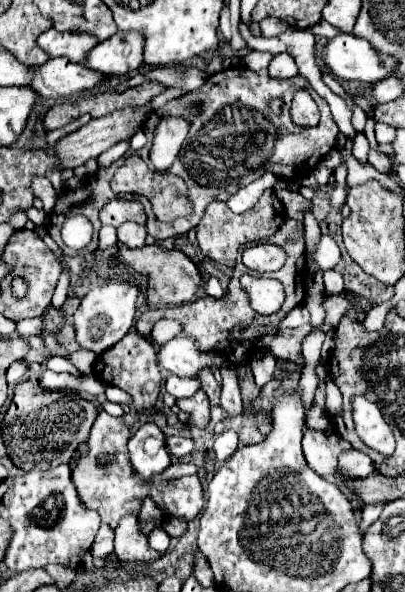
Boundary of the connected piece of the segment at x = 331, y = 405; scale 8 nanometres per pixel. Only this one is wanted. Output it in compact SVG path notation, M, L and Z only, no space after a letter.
M326 382L326 410L334 416L340 414L342 408L342 394L334 386L334 382Z

